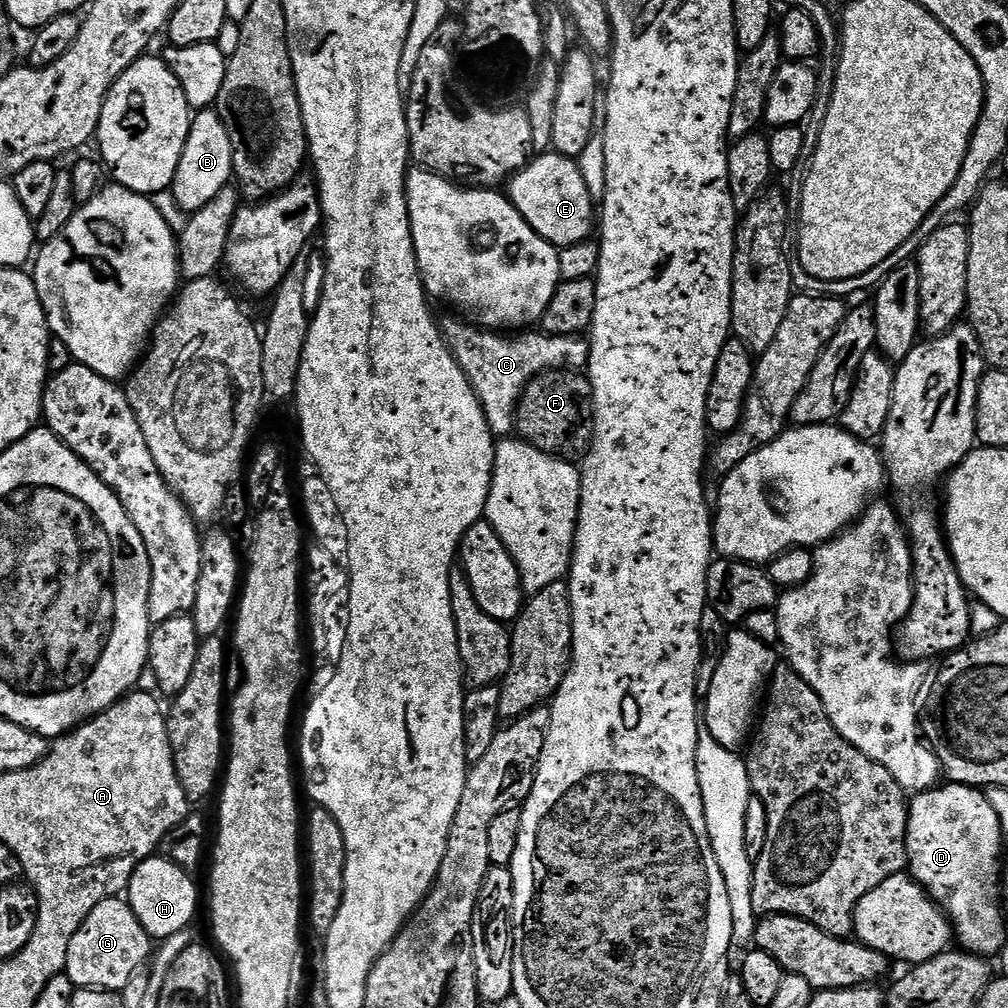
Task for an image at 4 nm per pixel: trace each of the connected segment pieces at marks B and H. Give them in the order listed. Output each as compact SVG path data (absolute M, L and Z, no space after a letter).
M200 110L193 115L190 134L186 138L186 146L182 150L182 158L178 162L176 177L170 191L186 213L198 211L218 190L229 187L232 174L232 143L230 134L226 134L226 126L215 110Z
M153 854L134 870L134 874L128 877L128 891L126 899L129 906L134 910L134 914L138 918L138 922L142 922L142 930L146 930L146 934L152 937L153 941L159 942L170 938L170 934L178 934L179 932L189 931L193 926L192 919L196 916L196 907L201 907L202 892L196 889L196 884L192 881L193 877L186 870L182 870L173 861L165 858L160 854Z

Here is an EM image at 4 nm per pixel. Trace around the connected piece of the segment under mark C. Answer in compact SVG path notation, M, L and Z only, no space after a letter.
M460 320L443 321L444 340L458 366L462 366L486 414L486 422L493 437L504 438L513 431L519 396L533 377L553 370L587 369L590 344L580 336L550 336L540 330L528 330L523 334L501 334Z

